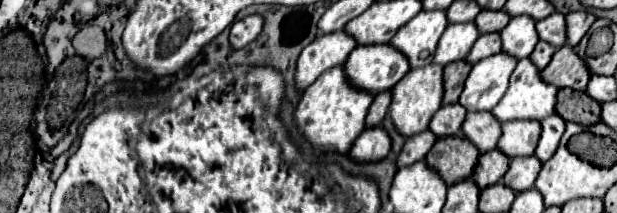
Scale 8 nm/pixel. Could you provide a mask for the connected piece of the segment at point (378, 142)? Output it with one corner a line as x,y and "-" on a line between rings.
382,125
366,127
354,141
350,155
356,161
380,161
390,151
390,137

